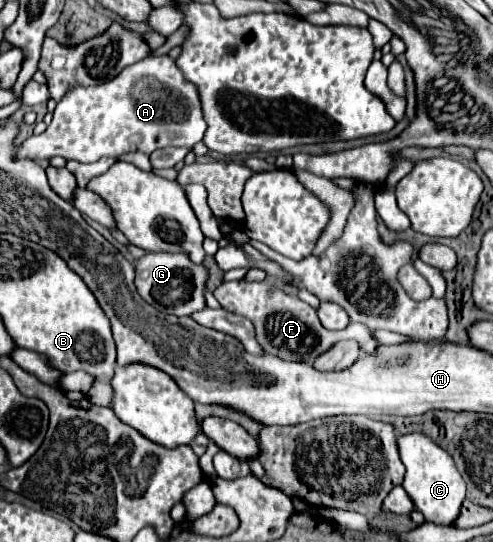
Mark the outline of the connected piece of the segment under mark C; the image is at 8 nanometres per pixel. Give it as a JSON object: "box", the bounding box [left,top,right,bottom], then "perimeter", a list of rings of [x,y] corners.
{"box":[397,434,465,526],"perimeter":[[[423,434],[399,436],[397,444],[401,462],[407,468],[403,488],[413,500],[415,508],[425,516],[425,522],[433,522],[439,526],[453,526],[465,498],[465,482],[457,472],[453,458]]]}

